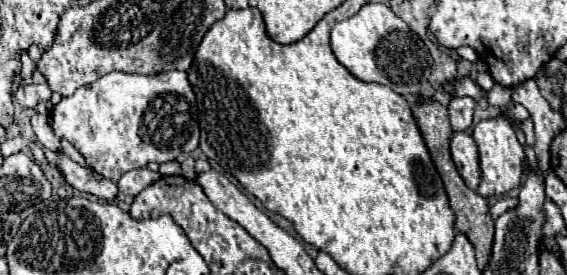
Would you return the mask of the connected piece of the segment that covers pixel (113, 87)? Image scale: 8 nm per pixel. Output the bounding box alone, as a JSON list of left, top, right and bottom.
[50,71,198,181]

